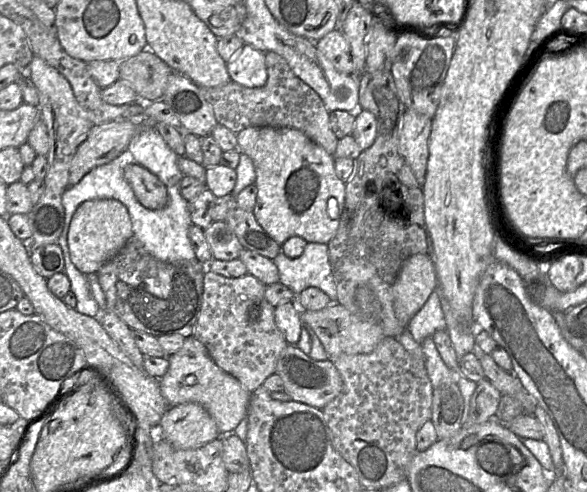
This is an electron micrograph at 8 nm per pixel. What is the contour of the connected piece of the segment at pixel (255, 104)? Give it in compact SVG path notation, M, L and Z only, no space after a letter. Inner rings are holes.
M272 51L264 53L268 74L264 86L249 88L230 81L217 87L200 87L212 106L217 124L236 134L248 127L295 128L334 155L339 139L331 129L330 112L321 97L294 74L282 56Z

